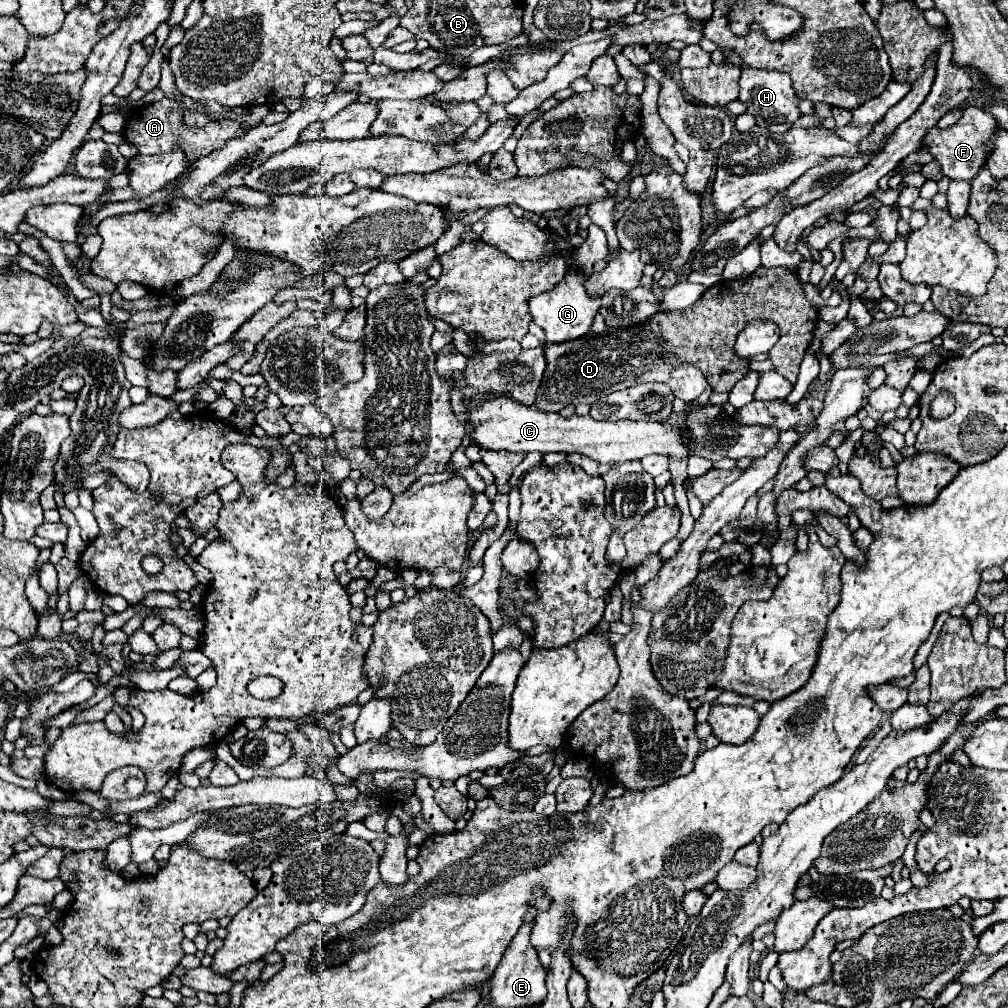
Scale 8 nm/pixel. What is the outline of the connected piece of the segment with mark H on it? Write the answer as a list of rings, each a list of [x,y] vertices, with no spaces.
[[[742,66],[742,76],[740,76],[740,96],[738,100],[746,106],[746,110],[756,118],[760,126],[766,124],[768,130],[772,132],[788,132],[792,122],[796,122],[802,114],[798,110],[798,98],[792,90],[792,80],[784,72],[776,70],[764,70],[764,68],[750,68]]]

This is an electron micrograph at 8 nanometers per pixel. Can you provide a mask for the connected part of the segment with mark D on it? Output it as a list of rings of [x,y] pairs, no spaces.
[[[760,266],[754,274],[720,282],[708,288],[690,308],[660,312],[644,328],[606,328],[604,334],[590,332],[568,344],[544,346],[546,372],[534,406],[542,412],[558,412],[568,404],[592,404],[596,394],[608,394],[636,386],[638,382],[666,382],[674,360],[694,364],[704,372],[714,392],[730,392],[750,370],[750,358],[736,356],[734,342],[748,322],[764,318],[780,328],[780,342],[768,352],[774,372],[796,382],[798,366],[812,342],[818,310],[808,302],[798,276],[784,268]]]

